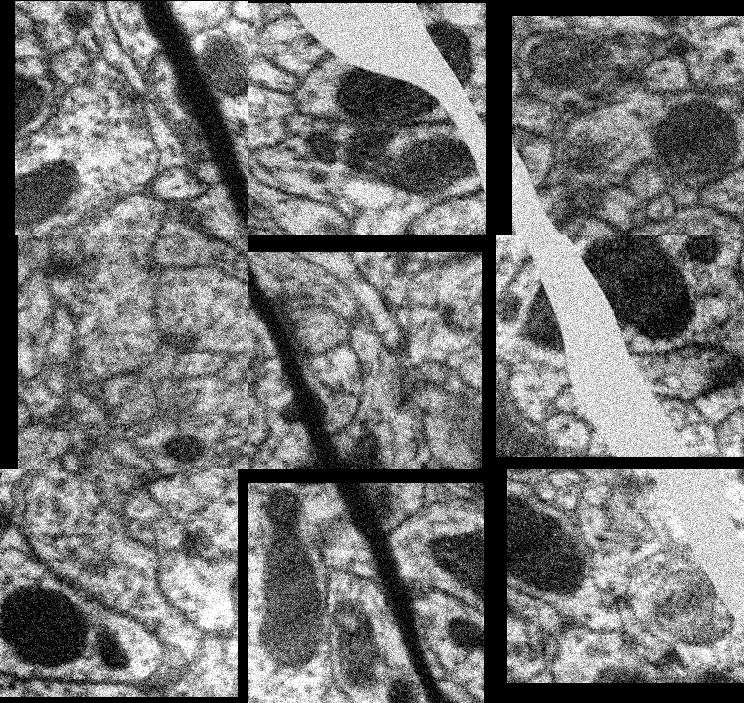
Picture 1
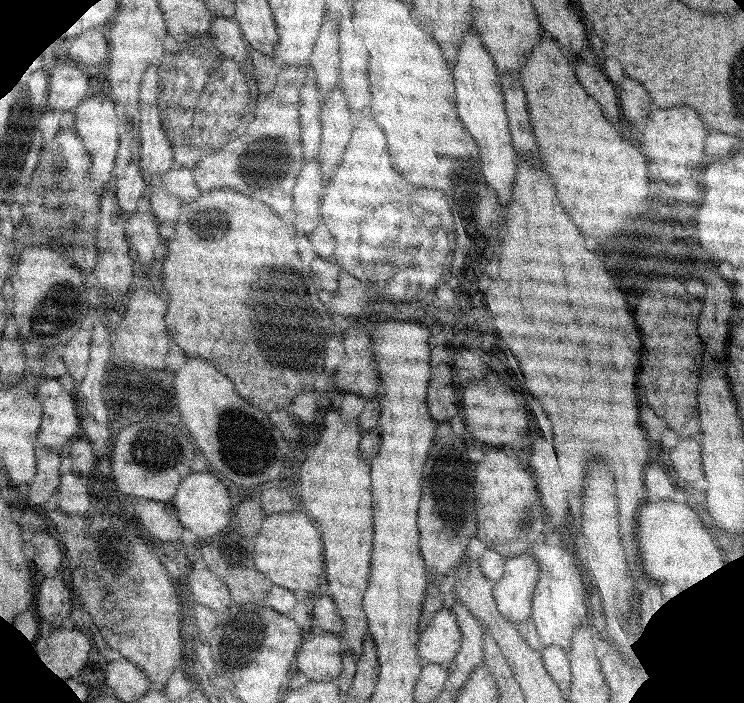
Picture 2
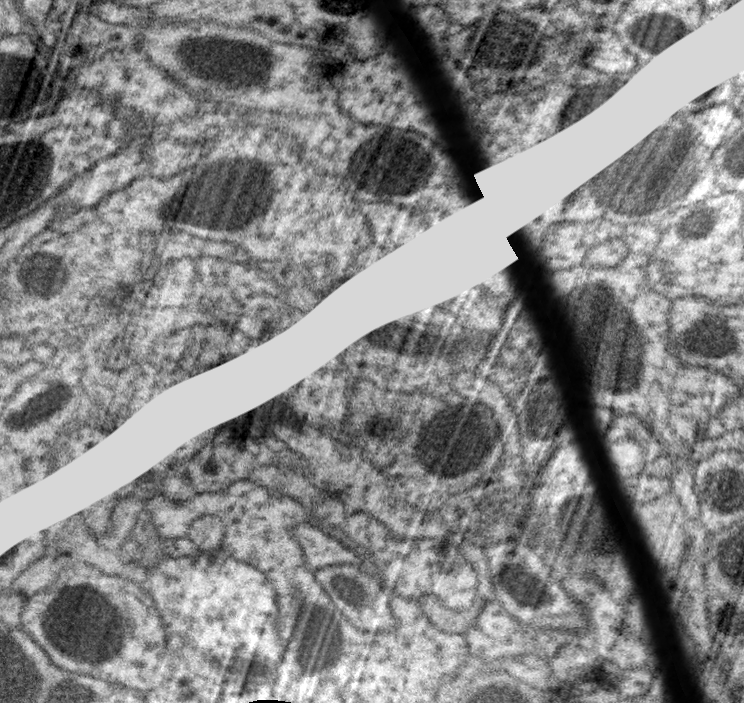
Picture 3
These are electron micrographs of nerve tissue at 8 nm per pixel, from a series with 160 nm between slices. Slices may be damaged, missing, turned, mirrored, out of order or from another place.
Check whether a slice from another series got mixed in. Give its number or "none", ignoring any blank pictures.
2

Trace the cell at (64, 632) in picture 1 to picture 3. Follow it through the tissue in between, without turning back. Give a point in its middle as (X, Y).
(92, 623)

